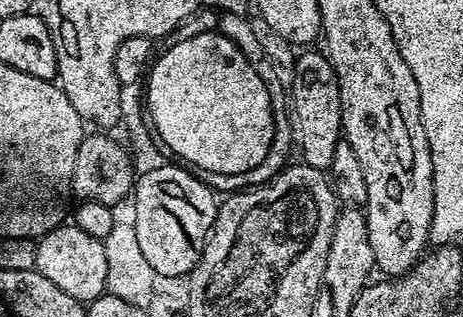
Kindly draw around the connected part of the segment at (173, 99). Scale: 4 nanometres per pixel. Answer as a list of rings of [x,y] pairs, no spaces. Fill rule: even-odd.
[[[222,33],[193,36],[176,44],[168,52],[157,55],[148,71],[145,86],[146,110],[155,122],[156,132],[172,148],[175,156],[183,158],[183,163],[191,162],[186,164],[199,166],[210,174],[233,176],[256,168],[256,164],[264,160],[274,135],[268,89],[260,80],[256,68],[248,64],[239,46]]]

